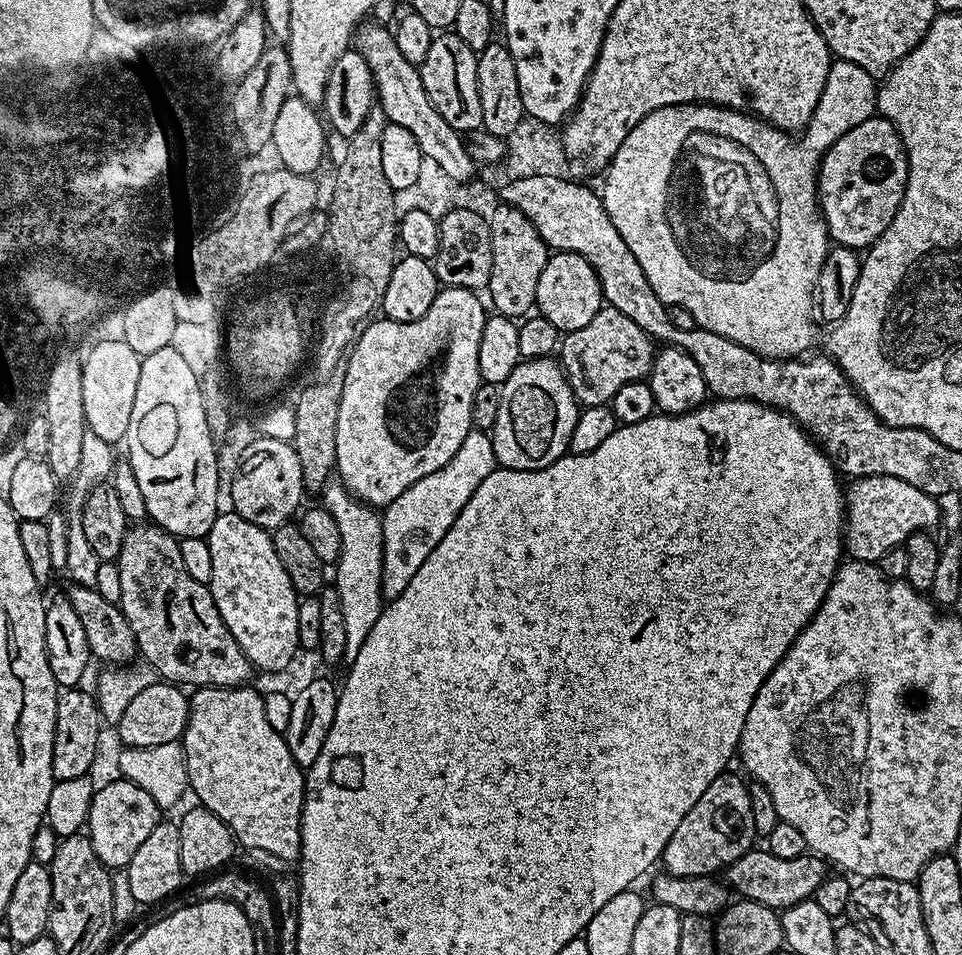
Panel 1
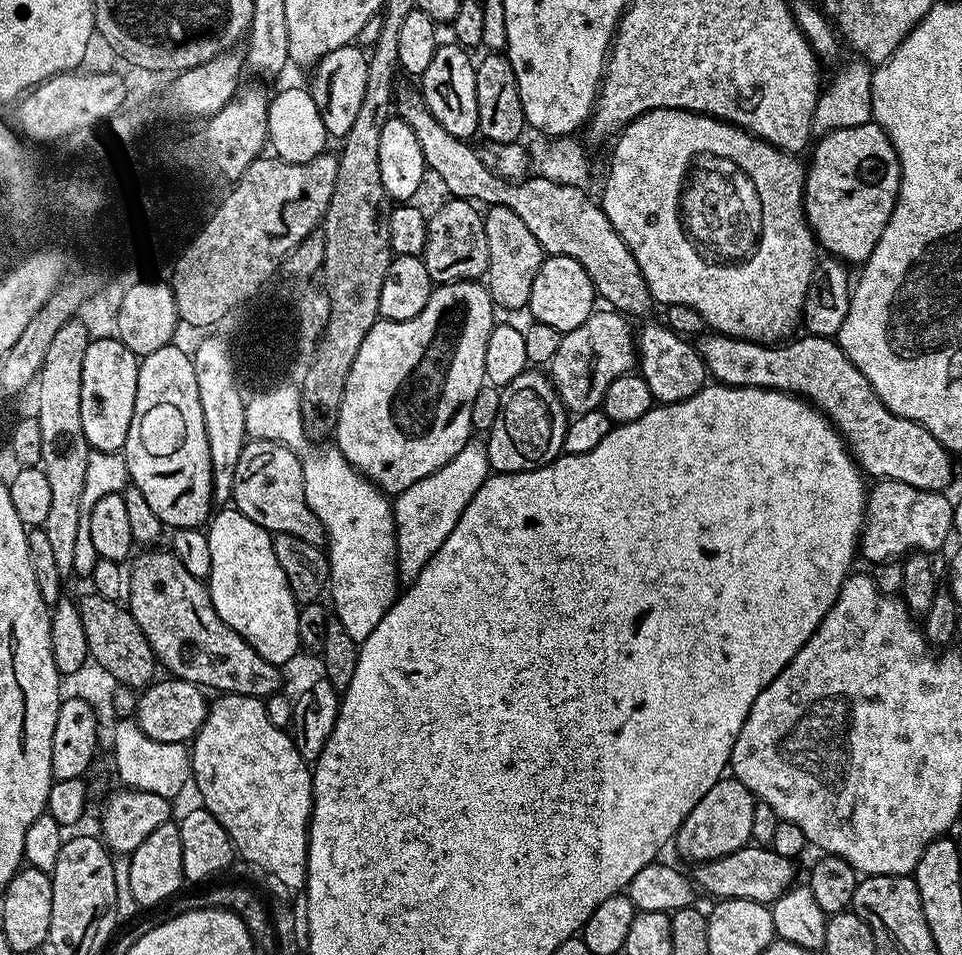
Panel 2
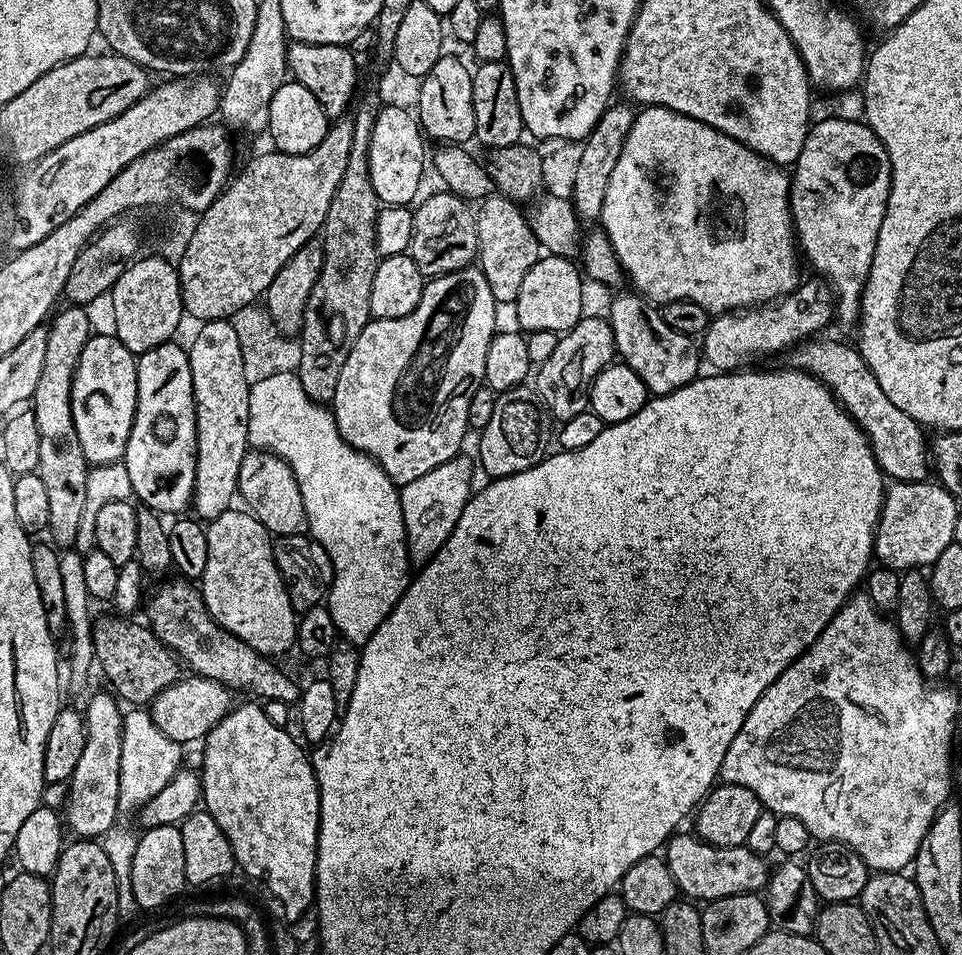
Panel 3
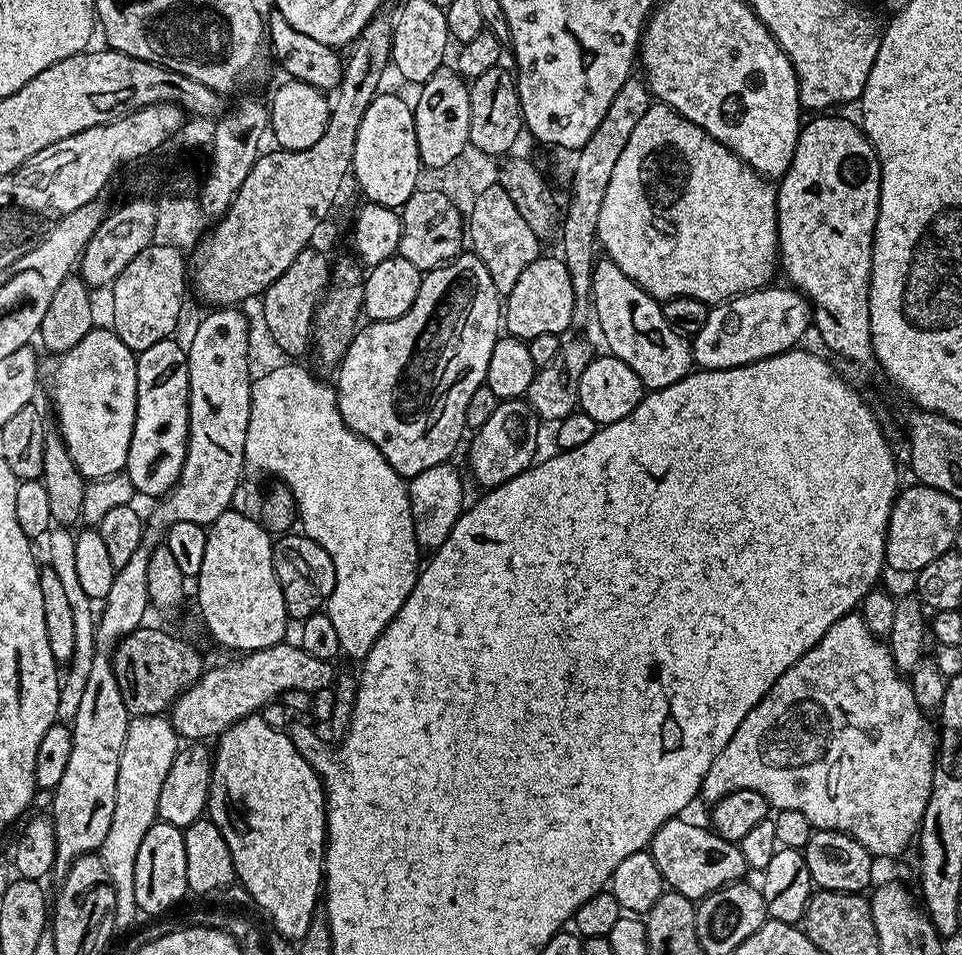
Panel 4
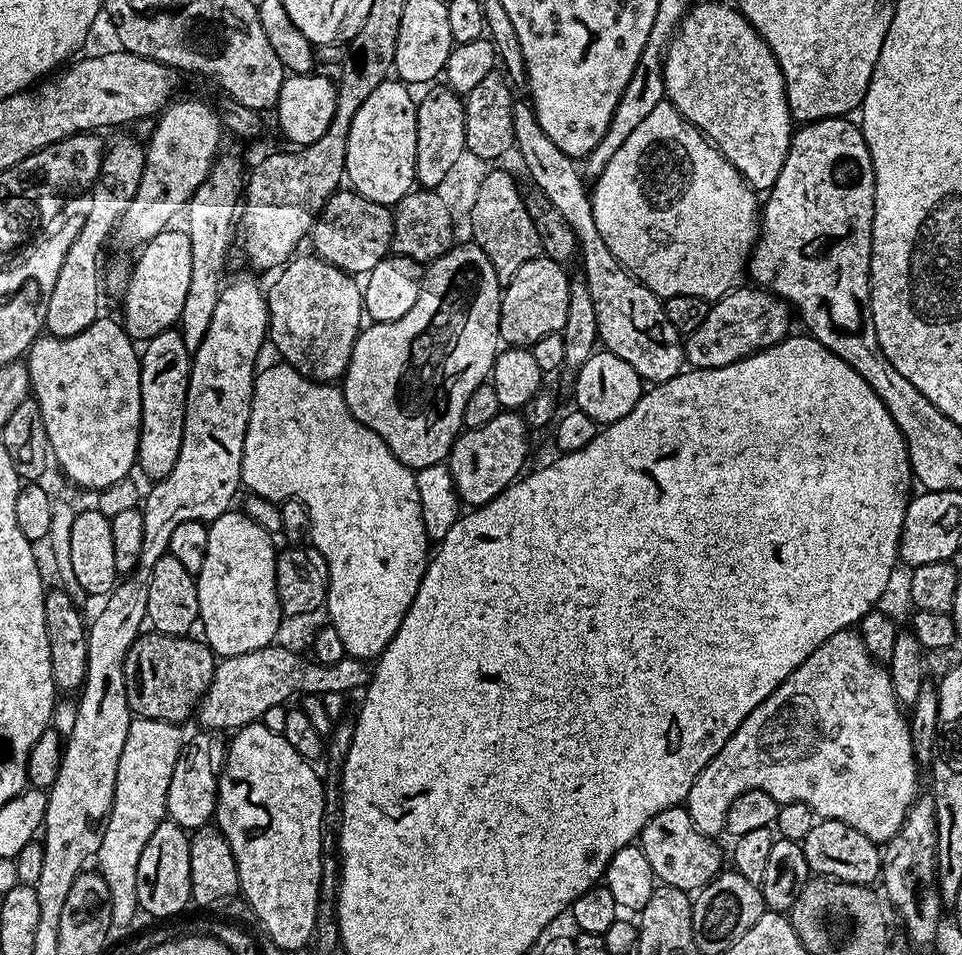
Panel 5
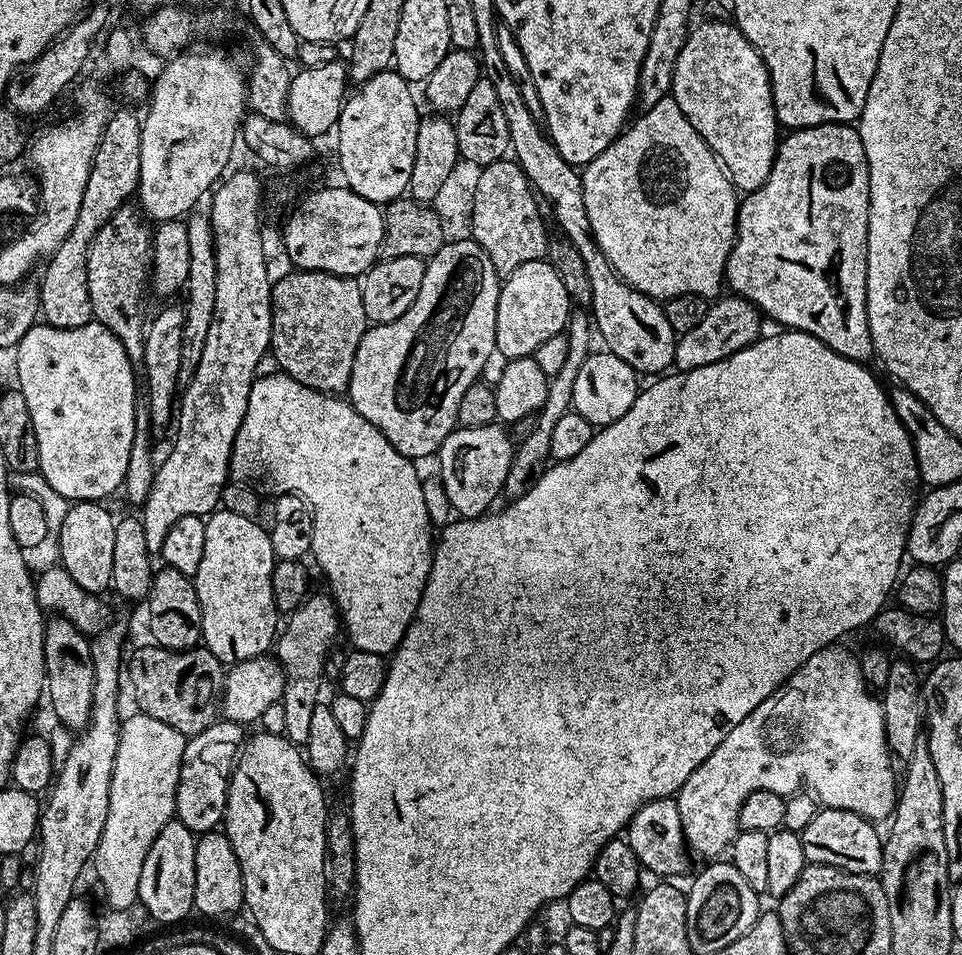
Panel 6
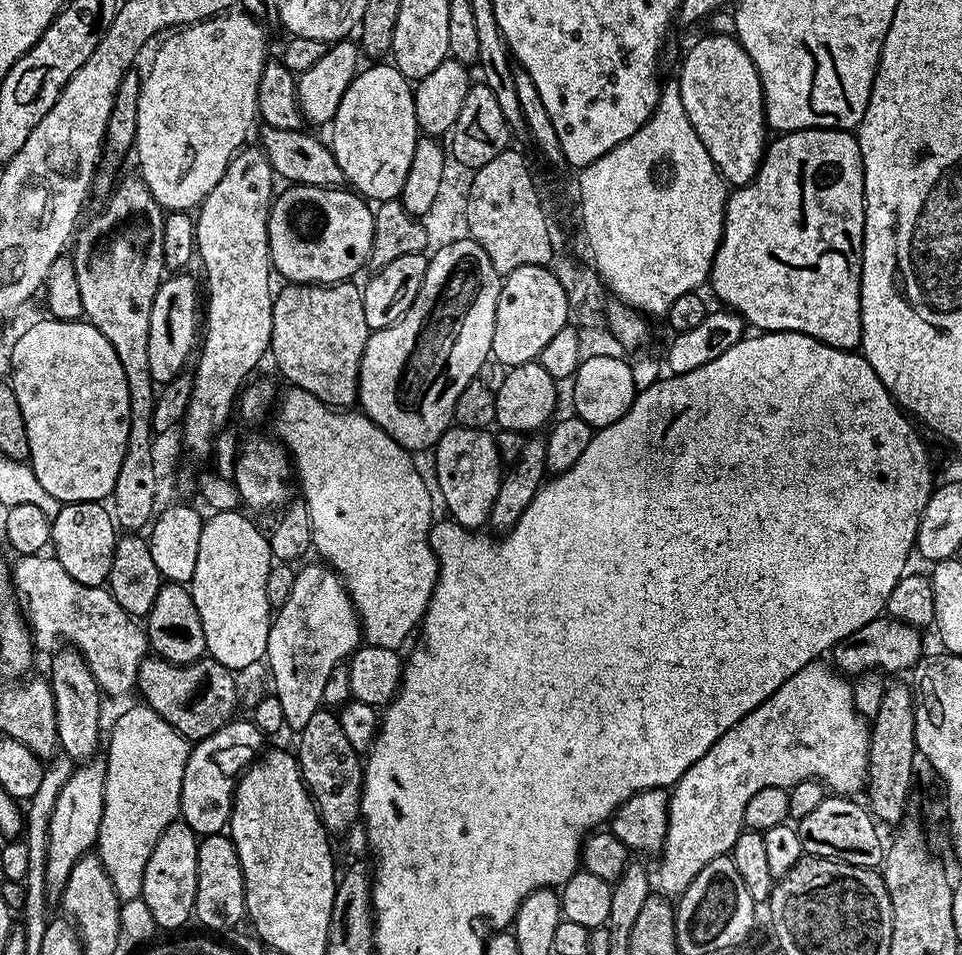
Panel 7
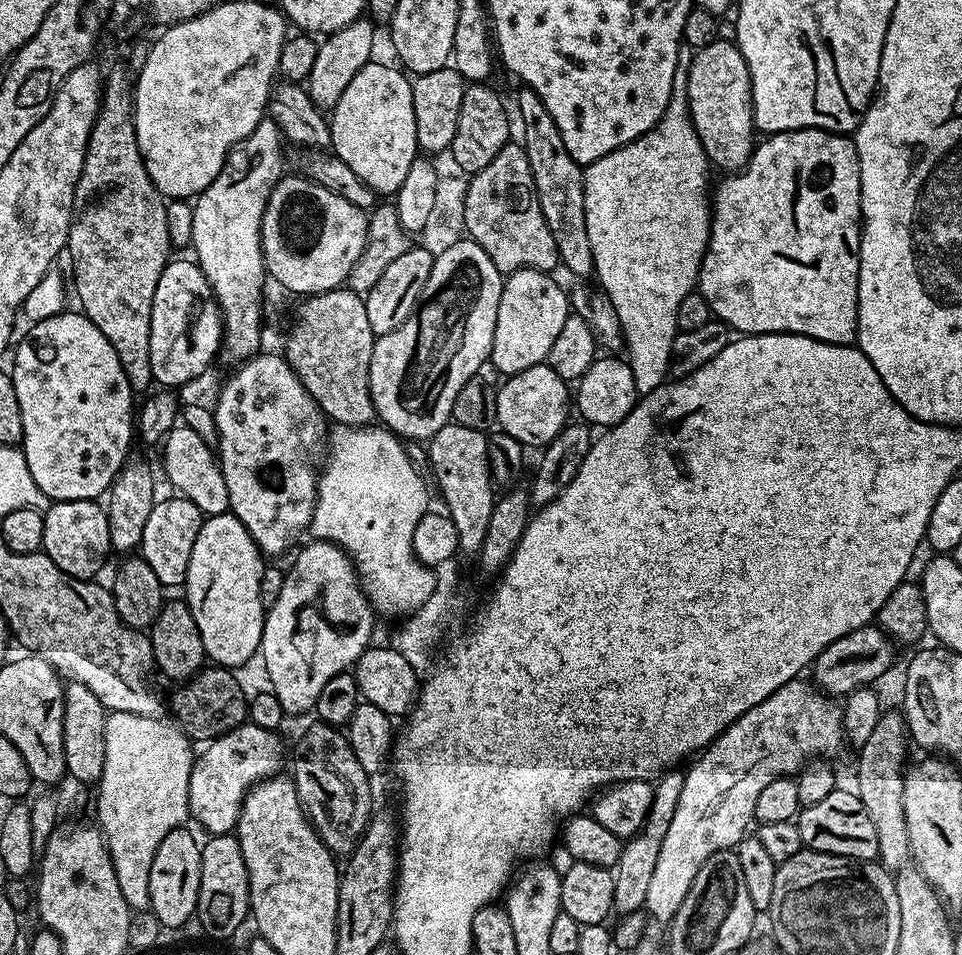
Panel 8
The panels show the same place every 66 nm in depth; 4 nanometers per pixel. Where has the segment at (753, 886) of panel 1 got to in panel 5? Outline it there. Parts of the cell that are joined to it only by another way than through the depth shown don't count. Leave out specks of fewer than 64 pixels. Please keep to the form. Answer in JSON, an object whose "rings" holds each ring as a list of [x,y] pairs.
{"rings":[[[684,806],[667,808],[654,814],[654,818],[650,818],[650,822],[646,822],[641,830],[638,843],[642,854],[646,854],[646,862],[650,862],[650,870],[657,881],[689,894],[705,888],[715,876],[720,875],[726,864],[725,849],[723,852],[713,837],[698,831]]]}

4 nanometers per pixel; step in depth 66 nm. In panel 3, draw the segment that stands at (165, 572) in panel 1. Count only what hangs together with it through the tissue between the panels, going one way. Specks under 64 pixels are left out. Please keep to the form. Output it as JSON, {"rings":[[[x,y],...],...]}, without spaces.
{"rings":[[[182,578],[175,579],[165,581],[166,584],[155,592],[148,604],[146,620],[152,632],[176,654],[177,659],[193,675],[210,678],[231,691],[250,692],[263,701],[281,700],[289,706],[299,703],[301,685],[284,674],[275,661],[263,657],[248,643],[220,627],[209,614],[204,598],[195,585]]]}

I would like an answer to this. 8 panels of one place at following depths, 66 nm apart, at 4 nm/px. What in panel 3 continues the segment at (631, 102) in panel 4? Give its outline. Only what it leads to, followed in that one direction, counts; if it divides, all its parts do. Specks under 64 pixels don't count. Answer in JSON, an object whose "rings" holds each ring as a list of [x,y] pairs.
{"rings":[[[609,103],[598,118],[594,130],[582,142],[582,159],[578,161],[578,170],[574,174],[574,190],[570,199],[576,207],[576,215],[584,222],[599,221],[602,202],[606,202],[606,186],[610,186],[610,173],[614,171],[614,166],[622,155],[622,146],[626,146],[626,134],[630,134],[630,126],[636,120],[637,109],[631,103],[616,103]]]}

